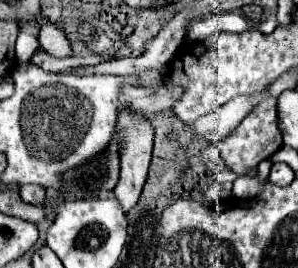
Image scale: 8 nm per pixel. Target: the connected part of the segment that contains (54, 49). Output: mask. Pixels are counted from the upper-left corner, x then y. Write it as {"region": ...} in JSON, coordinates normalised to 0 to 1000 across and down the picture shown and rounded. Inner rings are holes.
{"region":[[[148,78],[148,101],[141,101],[141,131],[134,131],[134,175],[161,198],[161,205],[181,205],[181,213],[221,213],[221,205],[242,205],[242,183],[235,183],[235,153],[221,146],[221,123],[188,108],[174,86],[154,86]]]}

